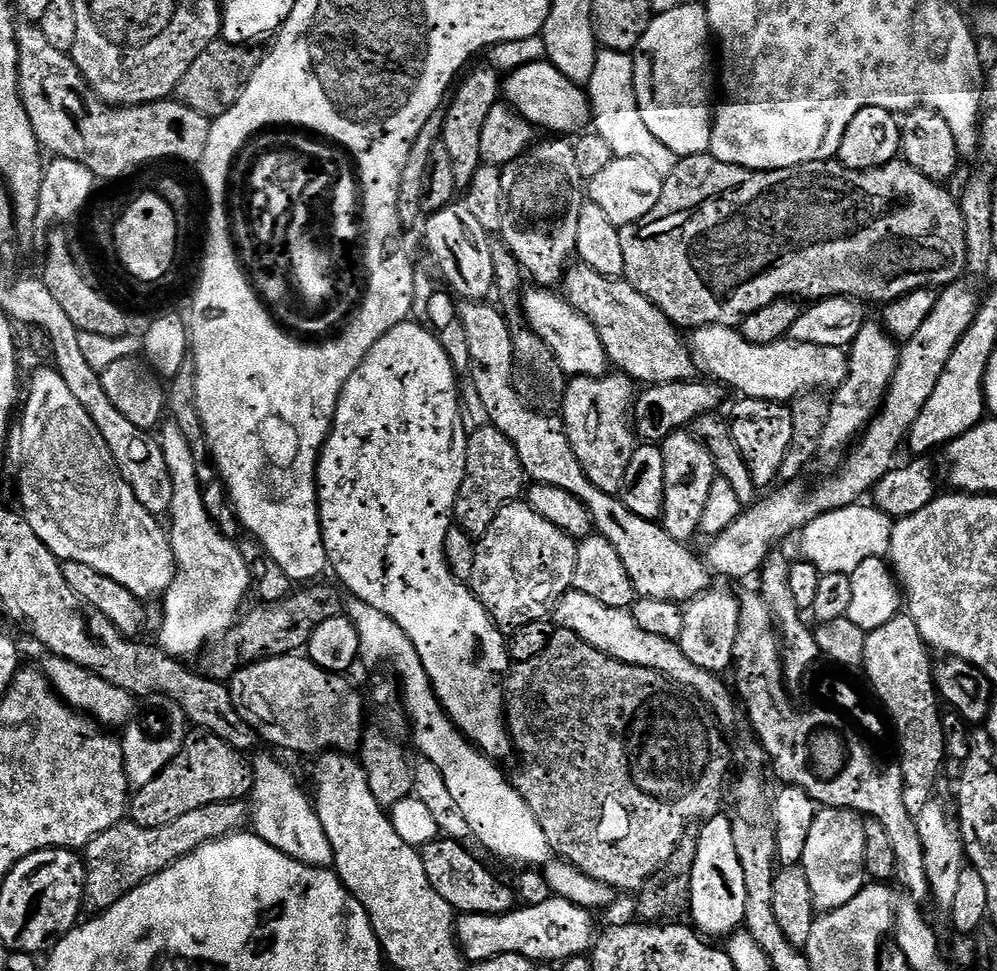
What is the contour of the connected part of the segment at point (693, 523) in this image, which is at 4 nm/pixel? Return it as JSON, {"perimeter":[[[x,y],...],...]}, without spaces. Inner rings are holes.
{"perimeter":[[[691,431],[672,432],[662,442],[664,453],[664,510],[662,523],[666,534],[675,540],[691,541],[692,535],[700,532],[702,509],[710,486],[717,480],[716,467],[702,442]]]}

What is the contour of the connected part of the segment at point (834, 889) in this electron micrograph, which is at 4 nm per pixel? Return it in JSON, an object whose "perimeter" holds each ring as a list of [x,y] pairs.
{"perimeter":[[[825,806],[817,811],[814,826],[810,826],[810,838],[806,838],[806,854],[802,861],[817,913],[833,912],[838,906],[846,906],[846,902],[866,886],[864,822],[865,817],[850,808]]]}

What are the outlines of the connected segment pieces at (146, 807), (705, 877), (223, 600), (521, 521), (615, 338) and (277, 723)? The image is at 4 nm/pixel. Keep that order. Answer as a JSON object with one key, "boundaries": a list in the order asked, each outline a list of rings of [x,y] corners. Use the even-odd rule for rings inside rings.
{"boundaries":[[[[192,730],[185,735],[180,752],[158,778],[131,793],[130,820],[143,828],[161,828],[190,810],[227,800],[244,800],[251,790],[249,761],[213,732]]],[[[724,814],[709,816],[699,825],[696,841],[698,854],[694,854],[692,871],[691,923],[705,937],[727,938],[743,925],[746,914],[746,874],[742,874],[742,862],[738,862],[738,850],[734,850],[731,819]]],[[[175,422],[166,424],[159,429],[158,443],[174,486],[174,498],[170,498],[167,513],[172,519],[172,528],[169,527],[167,533],[176,563],[176,579],[162,597],[164,621],[160,624],[158,644],[169,656],[196,658],[205,645],[237,623],[242,612],[240,603],[252,587],[252,574],[249,561],[240,553],[239,543],[223,536],[206,510],[204,489],[196,473],[198,465],[190,442],[186,442],[183,430]]],[[[513,502],[505,506],[502,510],[498,510],[494,522],[490,522],[490,530],[486,530],[486,534],[479,537],[478,543],[475,545],[474,566],[470,577],[470,587],[474,595],[480,600],[480,605],[485,608],[488,616],[495,622],[501,632],[511,634],[517,628],[526,626],[528,623],[545,619],[553,611],[556,601],[572,588],[574,566],[576,565],[576,545],[577,541],[573,537],[568,536],[558,526],[554,526],[554,522],[546,522],[546,518],[542,518],[542,514],[538,514],[526,502]]],[[[579,262],[573,263],[567,269],[566,275],[562,280],[562,292],[570,306],[579,311],[582,316],[591,322],[600,338],[600,342],[609,358],[609,363],[617,371],[629,379],[636,380],[640,372],[652,372],[656,368],[656,384],[674,384],[691,381],[697,373],[697,367],[694,364],[691,352],[687,345],[680,340],[678,330],[674,323],[662,314],[642,293],[634,290],[628,281],[623,278],[611,280],[605,276],[598,275],[594,270],[590,270],[585,264]]],[[[307,655],[272,656],[256,664],[246,664],[232,675],[230,691],[238,714],[242,714],[244,720],[259,725],[258,736],[261,741],[269,740],[280,748],[311,754],[323,754],[329,750],[348,754],[361,747],[366,731],[363,698],[352,689],[348,678],[322,670]]]]}

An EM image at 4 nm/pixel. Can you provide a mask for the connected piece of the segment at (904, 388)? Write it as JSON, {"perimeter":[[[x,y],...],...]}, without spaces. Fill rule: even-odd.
{"perimeter":[[[964,282],[947,285],[937,295],[934,310],[930,310],[930,318],[922,322],[914,338],[903,341],[896,361],[896,373],[888,387],[888,395],[884,397],[879,412],[873,416],[872,423],[864,429],[843,457],[844,465],[821,488],[814,489],[805,500],[800,497],[801,485],[788,482],[780,486],[784,488],[777,487],[769,491],[765,500],[763,497],[759,502],[745,507],[740,517],[730,522],[730,526],[726,526],[722,534],[707,541],[706,563],[717,577],[725,576],[728,580],[755,577],[764,560],[787,536],[795,537],[820,515],[863,501],[871,493],[873,486],[897,463],[896,451],[905,443],[918,414],[922,414],[922,406],[925,406],[930,394],[933,394],[934,386],[942,376],[954,348],[974,322],[981,301],[981,297],[976,297]]]}

